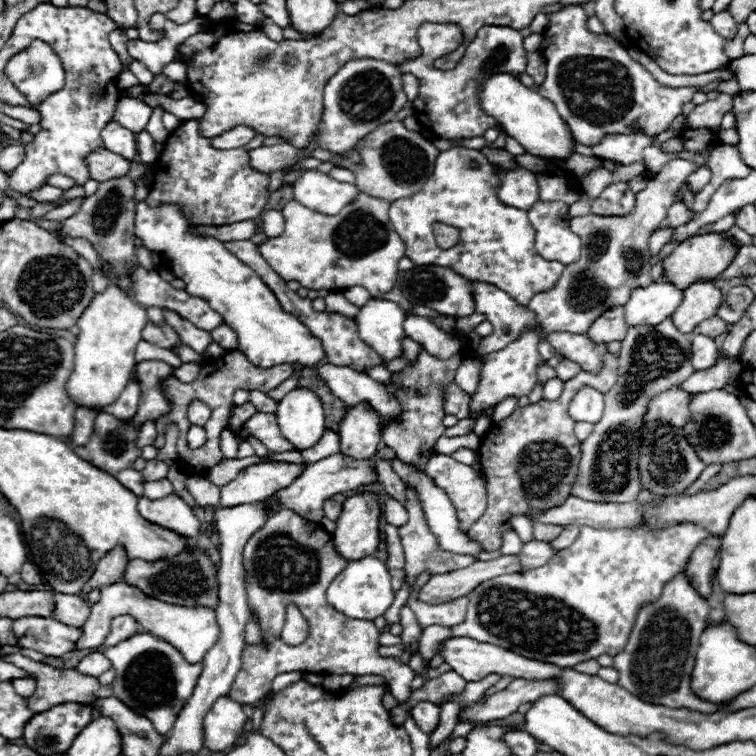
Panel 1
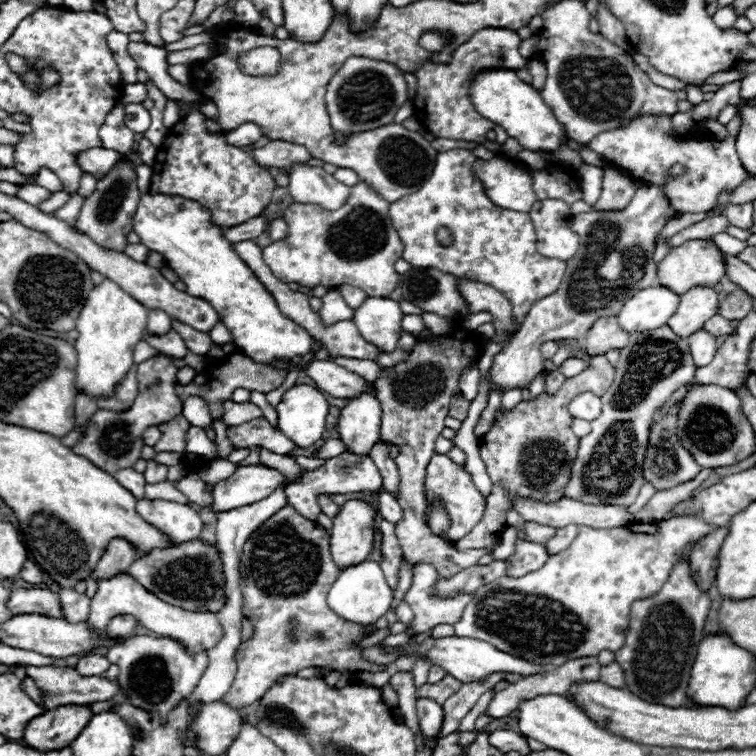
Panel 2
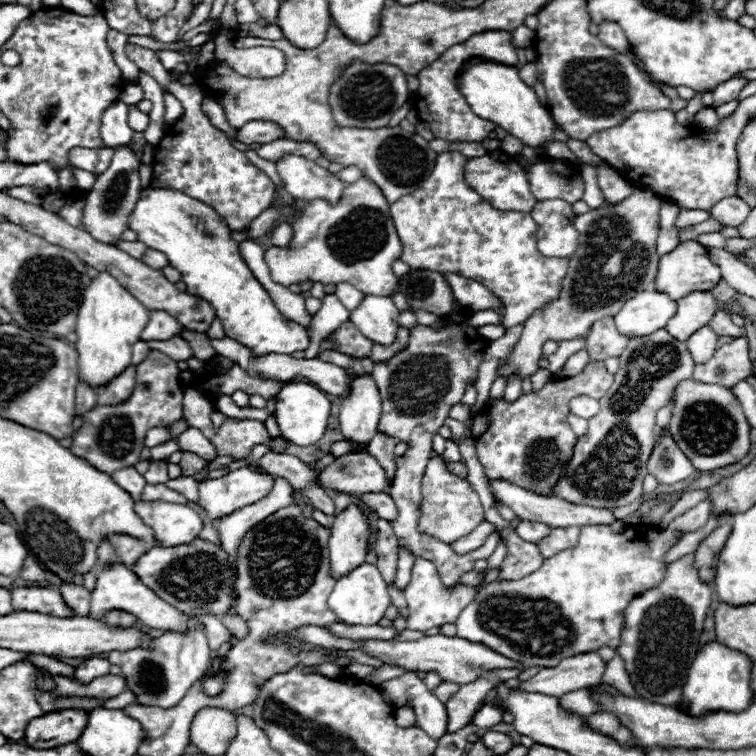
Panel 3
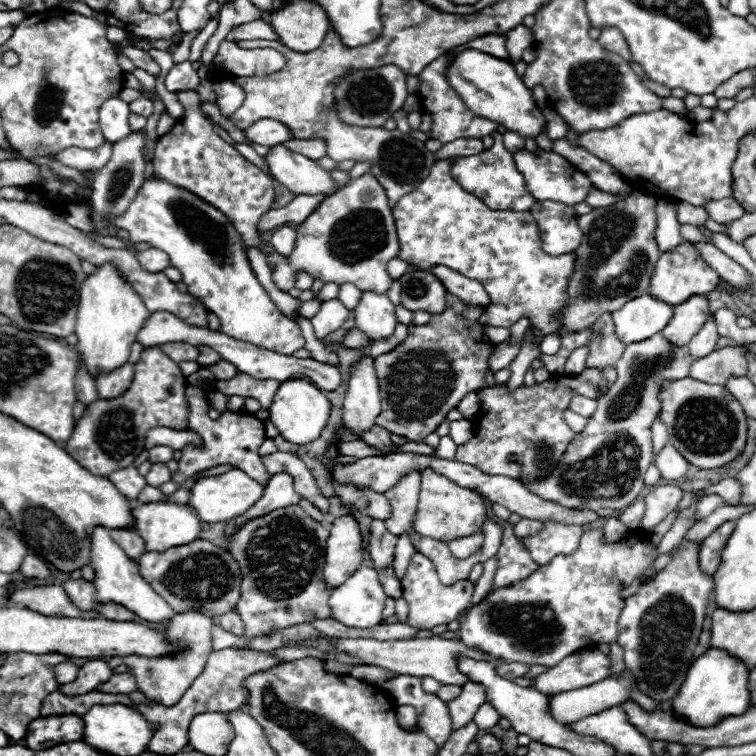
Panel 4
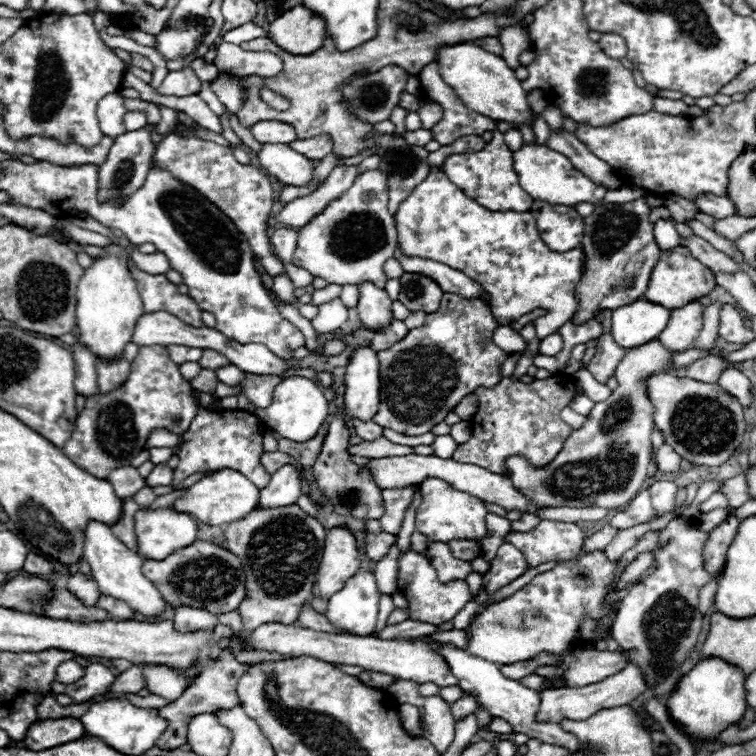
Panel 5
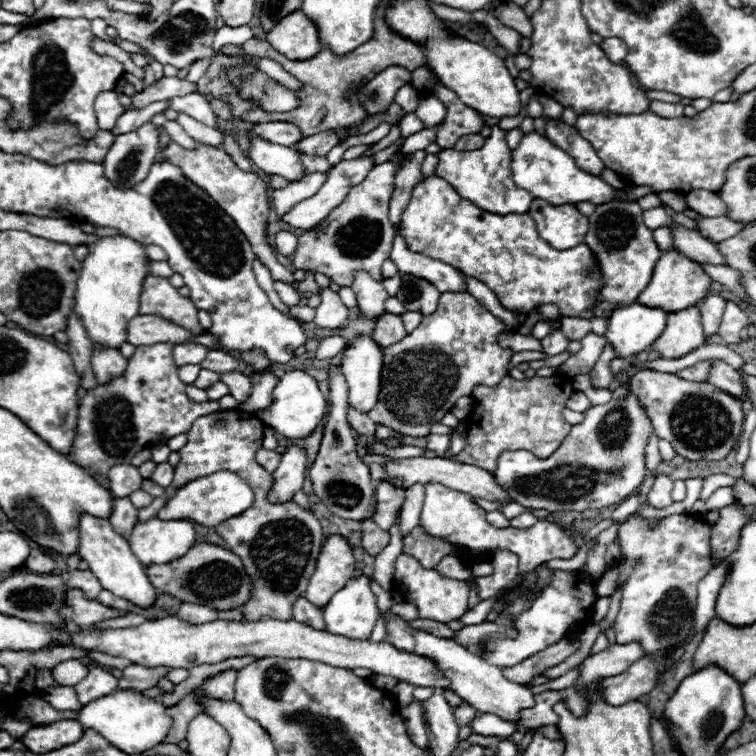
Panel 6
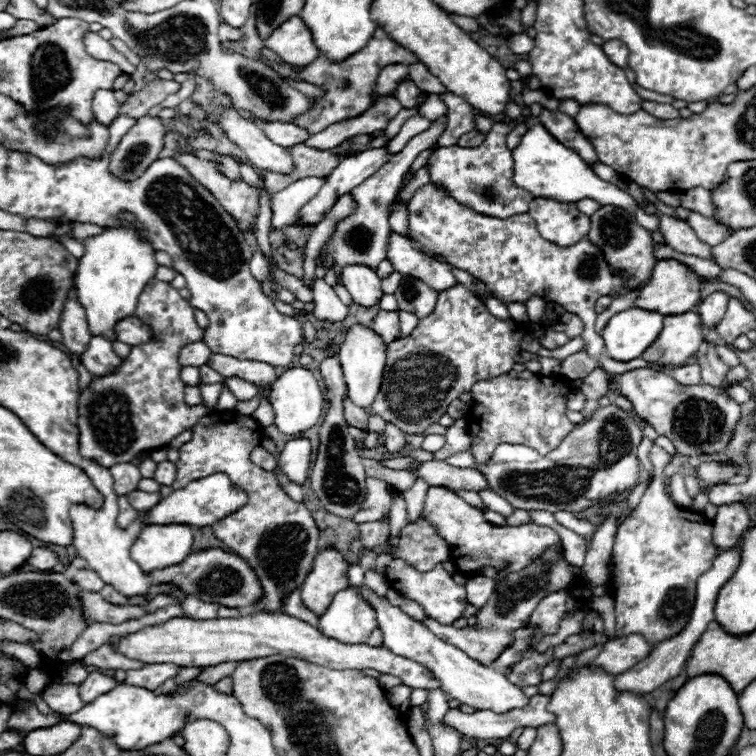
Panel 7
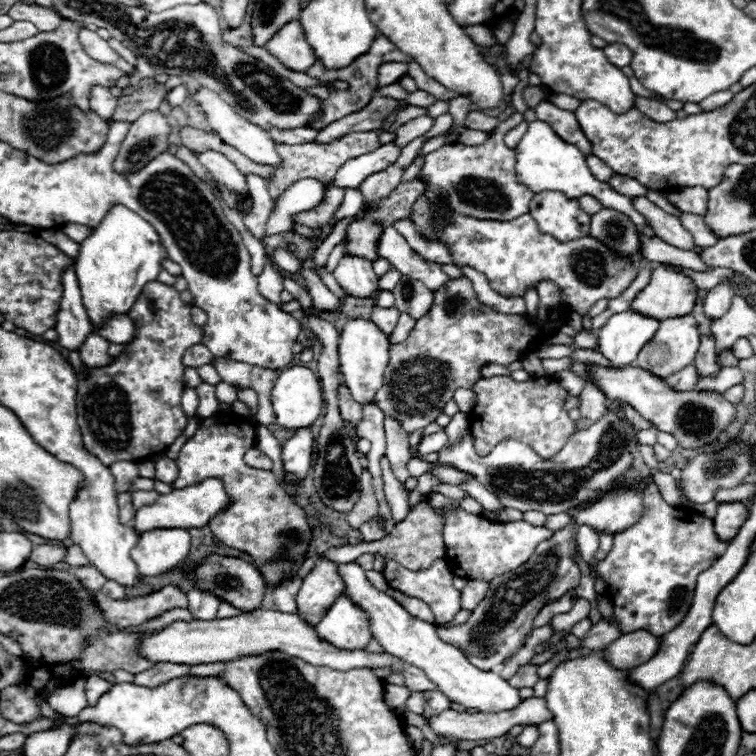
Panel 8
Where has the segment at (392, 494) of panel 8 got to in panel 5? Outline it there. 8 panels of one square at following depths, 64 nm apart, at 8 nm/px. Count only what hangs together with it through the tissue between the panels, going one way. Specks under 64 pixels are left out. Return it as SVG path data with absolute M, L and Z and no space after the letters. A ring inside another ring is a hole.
M394 542L392 550L388 550L388 554L376 562L376 568L374 568L376 584L384 594L394 594L398 590L398 556L400 556L400 550Z

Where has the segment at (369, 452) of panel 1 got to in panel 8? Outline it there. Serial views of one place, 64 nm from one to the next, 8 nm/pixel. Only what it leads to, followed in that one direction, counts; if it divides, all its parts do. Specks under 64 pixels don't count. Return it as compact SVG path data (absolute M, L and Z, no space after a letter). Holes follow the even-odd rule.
M354 318L348 320L340 332L340 346L338 346L338 356L340 356L340 372L344 374L346 386L352 394L352 398L358 404L370 404L376 396L376 392L382 386L382 376L384 376L384 368L388 364L388 336L384 336L384 332L374 326L372 320L364 320L364 318Z

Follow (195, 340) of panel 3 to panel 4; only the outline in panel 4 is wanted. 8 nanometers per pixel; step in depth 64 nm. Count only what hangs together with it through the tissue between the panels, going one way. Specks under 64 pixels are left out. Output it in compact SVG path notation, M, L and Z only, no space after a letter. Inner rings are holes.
M200 346L198 348L200 350L200 358L196 360L200 366L212 366L212 364L216 364L218 360L222 360L220 358L220 354L216 354L212 348L208 348L208 346Z

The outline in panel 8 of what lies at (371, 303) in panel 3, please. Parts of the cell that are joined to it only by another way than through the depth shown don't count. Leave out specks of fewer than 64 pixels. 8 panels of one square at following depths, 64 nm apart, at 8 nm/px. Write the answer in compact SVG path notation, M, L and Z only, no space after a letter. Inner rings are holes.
M344 254L334 270L338 284L352 296L368 298L378 290L378 276L372 270L372 262L362 256Z

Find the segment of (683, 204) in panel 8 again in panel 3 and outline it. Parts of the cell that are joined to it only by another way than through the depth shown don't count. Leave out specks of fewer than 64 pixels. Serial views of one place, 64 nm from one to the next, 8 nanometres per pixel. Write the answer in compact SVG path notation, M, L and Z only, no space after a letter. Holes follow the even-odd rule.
M732 196L716 202L716 206L712 206L712 210L708 212L712 218L722 222L724 226L738 226L746 220L746 216L750 214L750 208L740 198Z

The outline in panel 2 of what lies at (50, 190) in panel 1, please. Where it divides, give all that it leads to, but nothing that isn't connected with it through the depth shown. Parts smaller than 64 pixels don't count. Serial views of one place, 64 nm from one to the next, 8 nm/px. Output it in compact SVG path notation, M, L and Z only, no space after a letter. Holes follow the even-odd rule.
M30 184L30 186L20 186L16 196L18 196L20 200L32 204L32 206L38 206L38 204L44 202L46 198L50 198L50 194L52 194L52 192L44 190L42 186L34 186L34 184Z

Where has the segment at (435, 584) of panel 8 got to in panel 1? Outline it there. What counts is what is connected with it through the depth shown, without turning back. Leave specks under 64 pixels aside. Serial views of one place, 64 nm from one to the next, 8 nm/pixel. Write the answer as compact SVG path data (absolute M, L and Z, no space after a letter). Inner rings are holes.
M422 572L416 582L412 584L412 590L410 590L410 596L408 596L408 606L414 610L416 618L418 618L418 624L420 628L428 628L432 624L440 624L440 626L456 626L456 624L462 624L464 618L466 618L466 608L468 608L468 596L460 596L456 600L450 600L450 602L444 602L444 604L428 604L428 602L422 602L418 598L422 586L432 578L430 572Z

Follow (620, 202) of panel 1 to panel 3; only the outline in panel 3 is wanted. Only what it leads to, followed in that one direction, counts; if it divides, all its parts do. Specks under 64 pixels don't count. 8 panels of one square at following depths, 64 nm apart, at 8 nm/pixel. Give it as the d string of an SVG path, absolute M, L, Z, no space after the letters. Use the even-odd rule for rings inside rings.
M610 164L596 166L596 176L598 176L598 186L604 192L608 204L618 204L634 192L634 186Z

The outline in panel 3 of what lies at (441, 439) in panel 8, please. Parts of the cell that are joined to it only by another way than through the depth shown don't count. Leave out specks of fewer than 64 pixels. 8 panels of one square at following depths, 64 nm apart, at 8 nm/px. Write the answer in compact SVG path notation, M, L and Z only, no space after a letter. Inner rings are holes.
M446 440L446 448L444 448L444 452L440 456L442 458L448 458L448 462L460 462L462 460L460 450L458 450L456 442L452 442L452 440Z

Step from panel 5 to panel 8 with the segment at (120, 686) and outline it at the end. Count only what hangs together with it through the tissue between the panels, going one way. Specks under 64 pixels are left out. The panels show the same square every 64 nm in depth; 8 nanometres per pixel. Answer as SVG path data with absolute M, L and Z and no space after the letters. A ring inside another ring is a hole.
M156 662L150 670L144 670L140 674L136 674L134 684L138 686L146 686L146 688L154 688L162 682L168 682L172 678L180 678L186 676L190 670L188 664L172 664L172 662Z

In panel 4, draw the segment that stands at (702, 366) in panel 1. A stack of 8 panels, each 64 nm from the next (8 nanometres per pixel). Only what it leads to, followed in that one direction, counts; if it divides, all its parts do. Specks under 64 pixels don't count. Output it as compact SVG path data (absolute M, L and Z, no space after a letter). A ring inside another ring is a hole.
M714 314L708 316L708 322L702 326L702 330L688 342L688 352L694 358L704 358L708 354L712 354L712 350L716 350L716 342L718 342L720 334L716 330L716 322L714 322Z

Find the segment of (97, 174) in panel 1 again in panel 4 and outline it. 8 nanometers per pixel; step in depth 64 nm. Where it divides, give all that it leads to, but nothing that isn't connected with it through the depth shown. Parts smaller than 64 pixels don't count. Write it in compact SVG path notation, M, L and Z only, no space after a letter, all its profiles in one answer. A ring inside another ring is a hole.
M104 142L104 146L98 146L96 150L70 146L70 148L58 152L52 158L62 162L64 166L70 166L70 168L76 168L76 170L94 170L96 172L110 160L110 154L112 154L112 144Z

